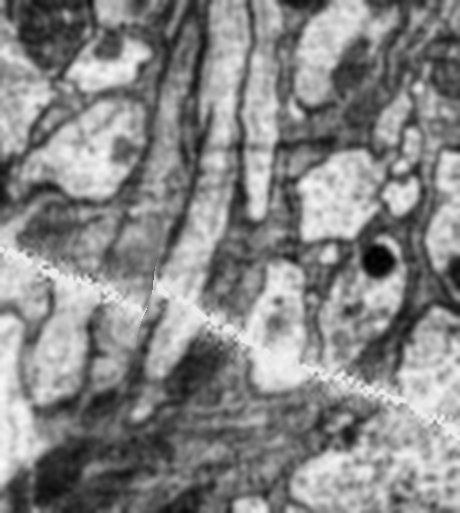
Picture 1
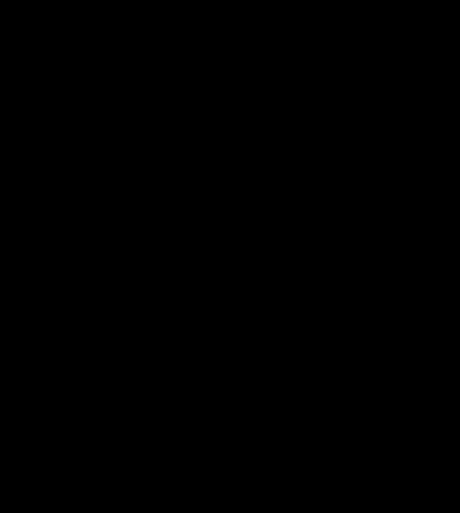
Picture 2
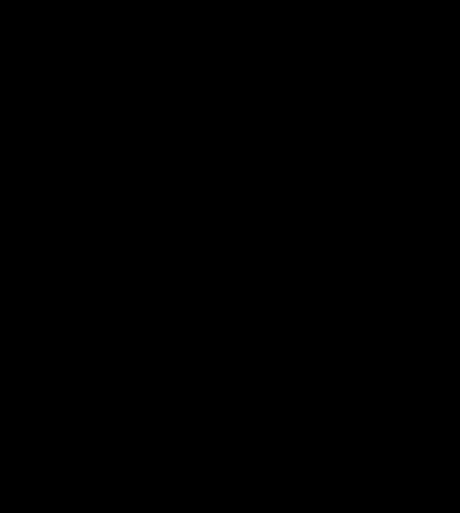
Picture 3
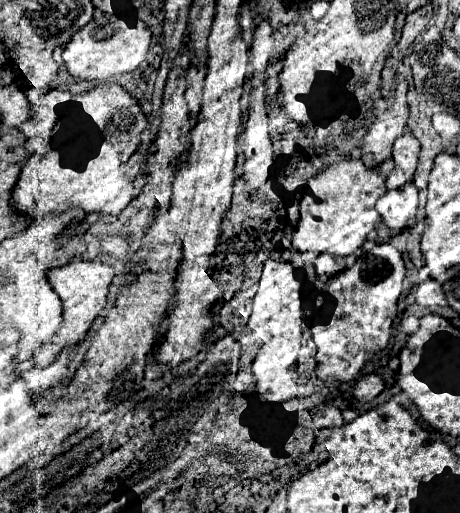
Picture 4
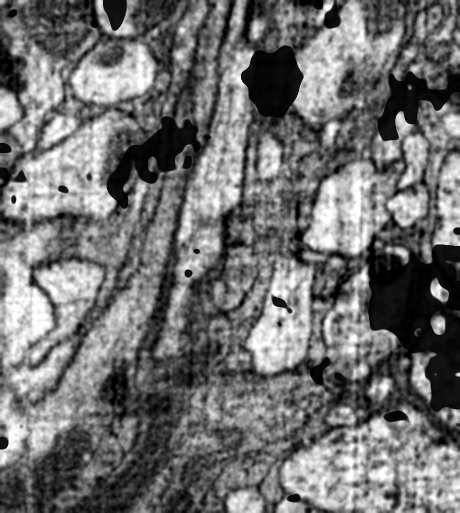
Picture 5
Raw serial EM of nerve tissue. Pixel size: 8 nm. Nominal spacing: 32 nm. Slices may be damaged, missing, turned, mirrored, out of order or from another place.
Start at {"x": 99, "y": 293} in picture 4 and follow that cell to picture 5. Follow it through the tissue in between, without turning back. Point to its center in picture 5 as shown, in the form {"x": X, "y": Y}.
{"x": 72, "y": 284}

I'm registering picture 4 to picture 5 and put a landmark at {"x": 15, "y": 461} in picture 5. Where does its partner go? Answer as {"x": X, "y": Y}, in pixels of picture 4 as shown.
{"x": 25, "y": 460}

